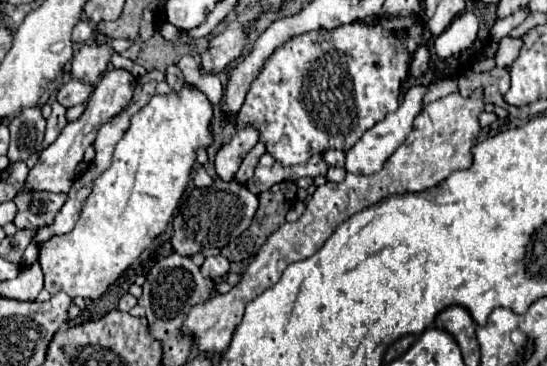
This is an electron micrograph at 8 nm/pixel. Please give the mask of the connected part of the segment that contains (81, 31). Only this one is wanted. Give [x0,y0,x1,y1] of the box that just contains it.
[73,20,93,44]

